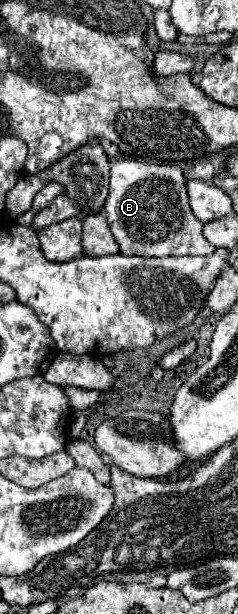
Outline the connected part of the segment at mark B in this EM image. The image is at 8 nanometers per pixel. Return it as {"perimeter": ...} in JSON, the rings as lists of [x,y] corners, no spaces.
{"perimeter":[[[118,160],[110,168],[110,194],[104,204],[108,226],[122,256],[210,256],[216,248],[204,240],[202,222],[190,210],[186,178],[174,164]]]}

